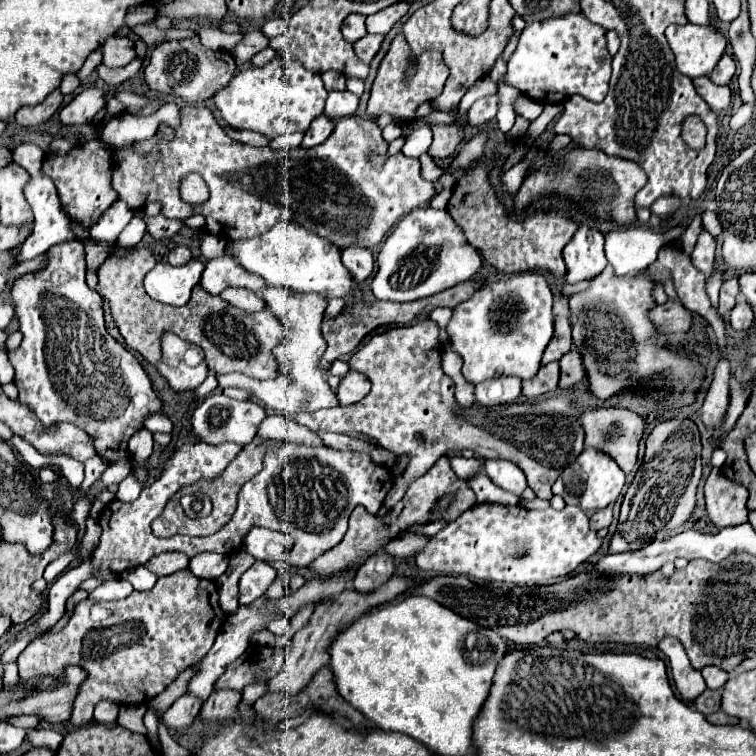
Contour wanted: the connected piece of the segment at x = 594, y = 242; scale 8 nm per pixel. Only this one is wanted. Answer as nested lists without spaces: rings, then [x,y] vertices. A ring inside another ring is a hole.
[[[580,228],[572,240],[568,242],[568,246],[564,248],[564,262],[566,262],[566,282],[568,284],[576,284],[588,278],[598,276],[604,268],[606,268],[606,256],[604,256],[604,236],[596,230],[596,228]]]

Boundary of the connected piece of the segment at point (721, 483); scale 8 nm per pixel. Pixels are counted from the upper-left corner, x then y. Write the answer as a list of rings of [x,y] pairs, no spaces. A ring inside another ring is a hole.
[[[712,468],[704,492],[706,492],[708,516],[718,528],[738,526],[748,522],[748,508],[746,508],[748,490],[724,478],[718,468]]]

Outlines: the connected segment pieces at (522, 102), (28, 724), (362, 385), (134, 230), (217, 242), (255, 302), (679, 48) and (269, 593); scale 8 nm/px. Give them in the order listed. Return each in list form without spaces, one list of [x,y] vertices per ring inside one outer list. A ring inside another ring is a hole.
[[[520,96],[518,100],[516,100],[516,114],[520,114],[520,116],[524,116],[526,120],[536,120],[538,118],[538,114],[542,113],[542,104],[540,102],[536,102],[536,100],[528,97],[528,96]]]
[[[8,716],[6,722],[10,722],[12,726],[22,726],[22,728],[32,728],[38,726],[38,718],[36,716]]]
[[[350,370],[342,378],[342,382],[340,382],[338,390],[336,390],[336,396],[338,396],[338,402],[342,406],[350,406],[350,404],[360,402],[368,392],[370,392],[370,380],[366,376],[362,376],[362,374]]]
[[[140,208],[140,210],[136,210],[136,213],[129,225],[120,233],[117,245],[133,248],[143,238],[146,233],[146,223],[140,217],[140,214],[144,214],[144,210],[142,210],[142,208]]]
[[[206,234],[202,240],[200,240],[200,250],[204,254],[204,258],[218,258],[224,254],[224,248],[226,248],[226,240],[222,236],[212,236],[212,234]]]
[[[226,288],[220,298],[224,298],[228,304],[244,310],[244,312],[260,312],[264,310],[264,300],[254,294],[252,290],[246,290],[246,288]]]
[[[672,24],[666,28],[666,38],[676,56],[678,70],[688,78],[708,76],[728,44],[724,34],[698,24]]]
[[[276,579],[264,594],[266,598],[270,599],[278,599],[285,595],[286,595],[286,584],[280,579]]]

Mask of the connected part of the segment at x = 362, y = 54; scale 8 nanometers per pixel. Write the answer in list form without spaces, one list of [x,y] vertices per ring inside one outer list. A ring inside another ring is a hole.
[[[366,34],[366,36],[360,38],[358,42],[354,42],[356,56],[358,56],[364,64],[370,64],[370,60],[372,60],[374,54],[378,52],[382,40],[384,40],[384,36],[380,36],[380,34]]]

